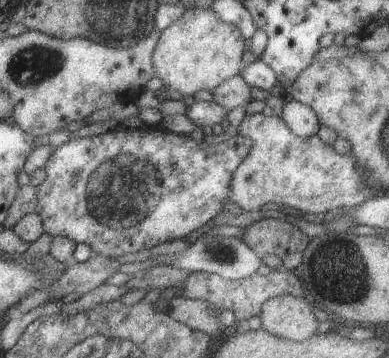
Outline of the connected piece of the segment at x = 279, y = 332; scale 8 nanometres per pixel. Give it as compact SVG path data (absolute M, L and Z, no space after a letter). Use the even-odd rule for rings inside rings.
M306 295L272 297L261 305L260 327L283 339L305 341L316 333L319 327L311 309L313 306Z

